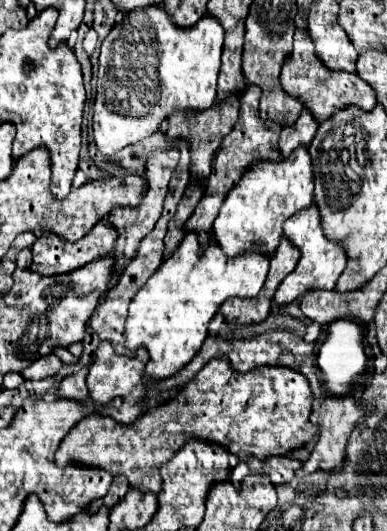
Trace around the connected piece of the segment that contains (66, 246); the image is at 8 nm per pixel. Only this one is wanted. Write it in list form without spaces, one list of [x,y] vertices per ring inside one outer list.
[[[97,222],[89,234],[85,234],[81,240],[77,242],[69,242],[65,238],[61,238],[59,234],[53,232],[45,232],[41,234],[39,240],[35,240],[35,244],[31,246],[31,254],[33,254],[33,262],[31,262],[31,270],[39,272],[43,276],[53,276],[53,274],[61,274],[61,272],[69,272],[73,268],[79,268],[81,264],[89,264],[89,260],[97,260],[105,254],[109,254],[115,246],[117,240],[117,230],[107,224],[107,222]]]

